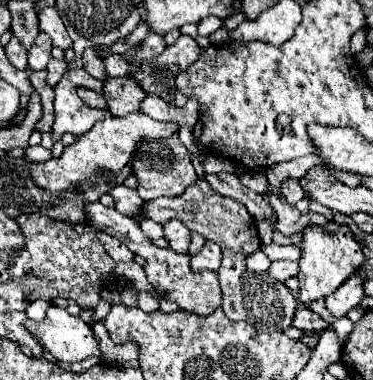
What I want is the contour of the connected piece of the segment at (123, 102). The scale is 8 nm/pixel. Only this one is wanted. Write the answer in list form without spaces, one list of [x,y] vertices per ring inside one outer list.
[[[131,76],[123,78],[109,78],[103,86],[105,90],[105,100],[113,112],[113,116],[123,118],[131,112],[139,110],[141,100],[145,98],[145,92],[135,84]]]

